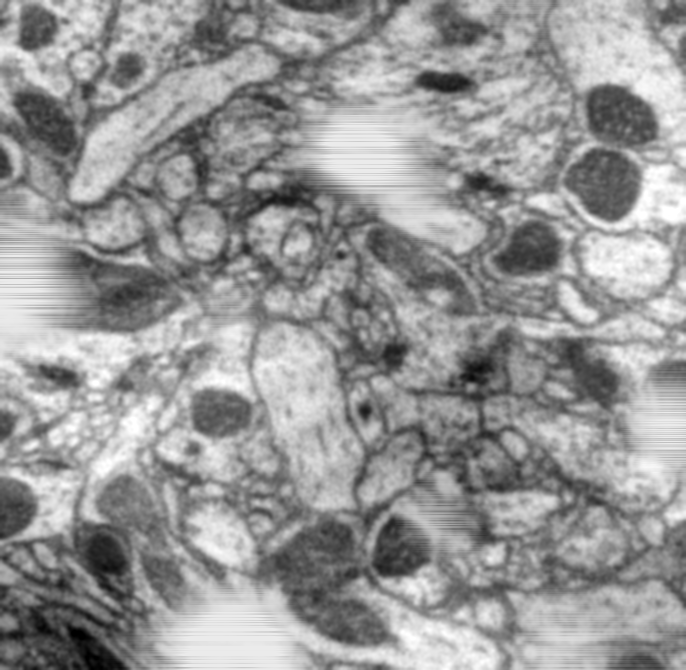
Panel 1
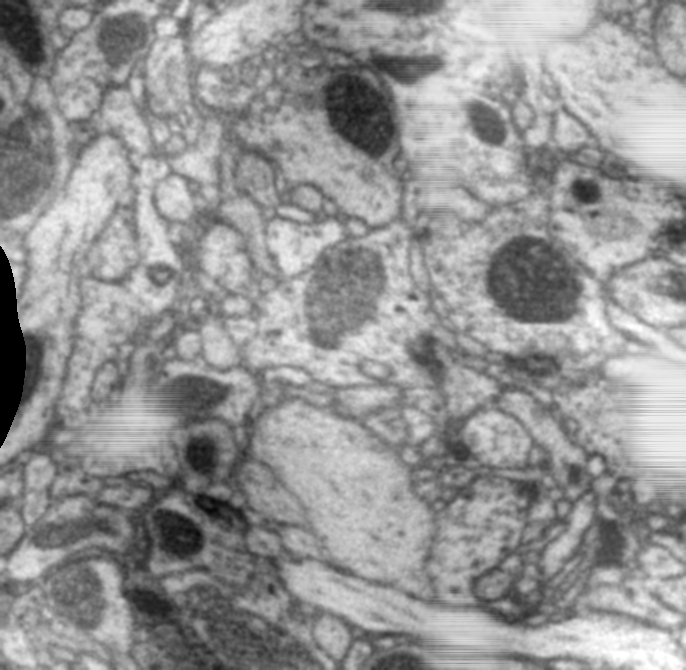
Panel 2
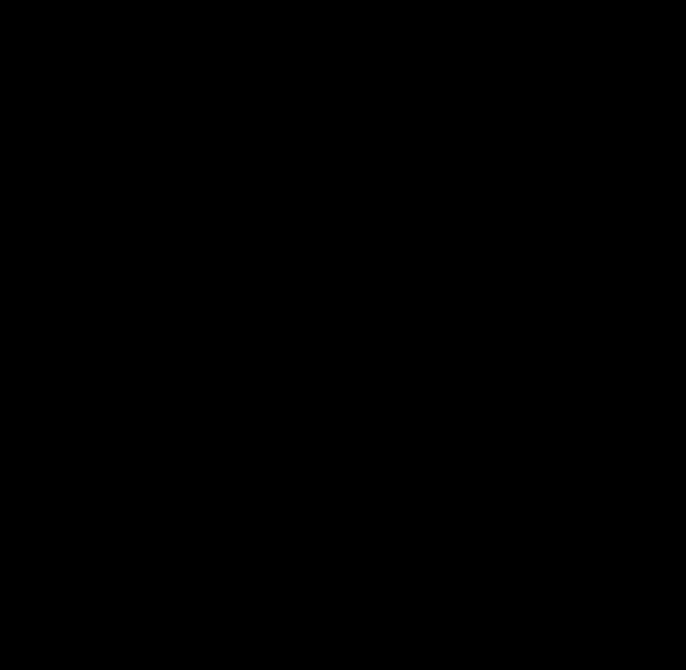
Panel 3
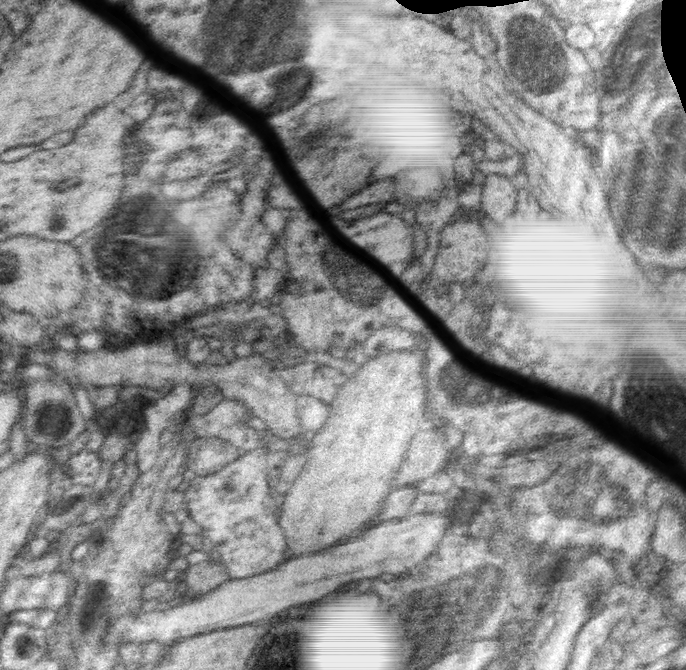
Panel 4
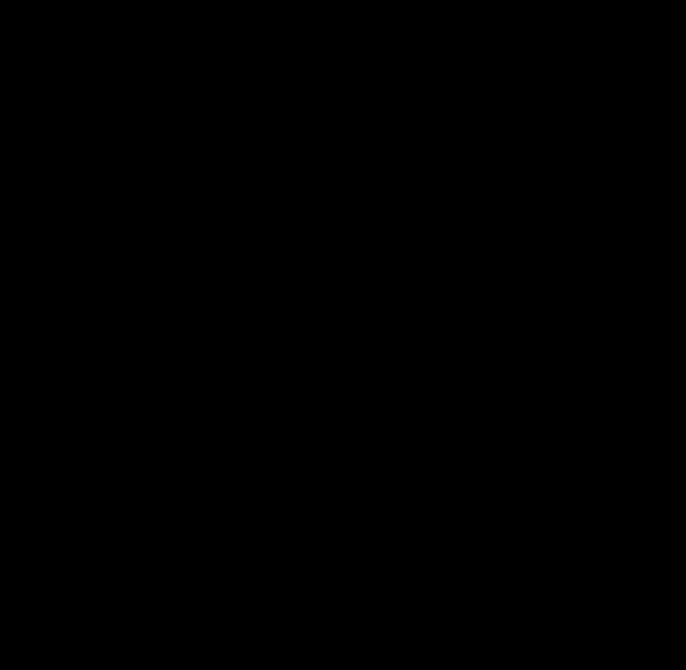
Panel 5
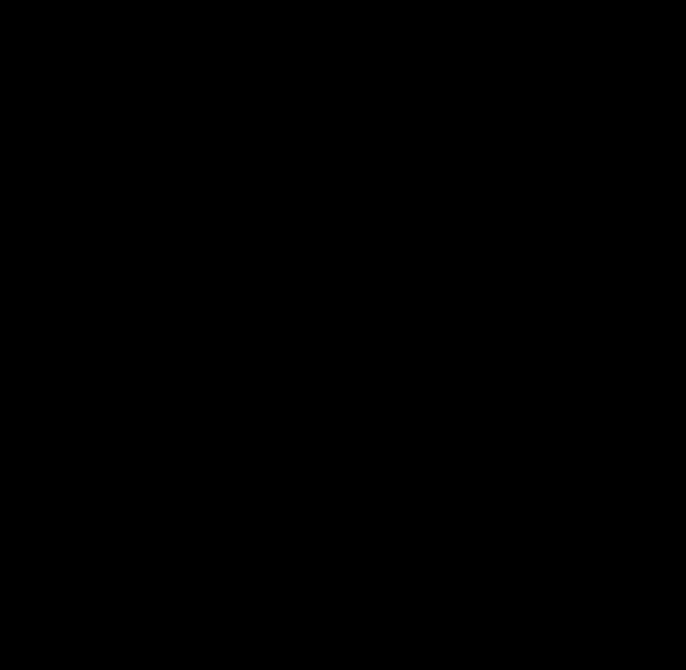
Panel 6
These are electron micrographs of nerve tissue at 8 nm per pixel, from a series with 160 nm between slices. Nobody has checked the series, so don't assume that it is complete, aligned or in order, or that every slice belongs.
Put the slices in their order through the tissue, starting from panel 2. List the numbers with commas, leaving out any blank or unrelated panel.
2, 4, 1

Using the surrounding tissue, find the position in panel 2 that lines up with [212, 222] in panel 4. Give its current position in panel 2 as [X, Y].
[460, 251]

